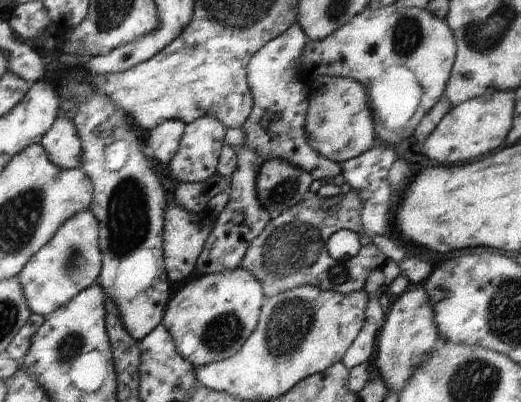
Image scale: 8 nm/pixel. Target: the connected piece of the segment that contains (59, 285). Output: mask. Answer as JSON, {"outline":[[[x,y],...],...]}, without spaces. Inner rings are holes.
{"outline":[[[89,209],[75,214],[61,225],[54,233],[53,239],[37,251],[18,273],[17,278],[22,285],[23,295],[33,314],[47,317],[78,293],[96,283],[95,280],[99,277],[102,266],[102,255],[98,246],[98,229],[97,218]],[[73,257],[75,259],[81,257],[83,261],[87,261],[77,283],[73,283],[65,275],[65,265]]]}

